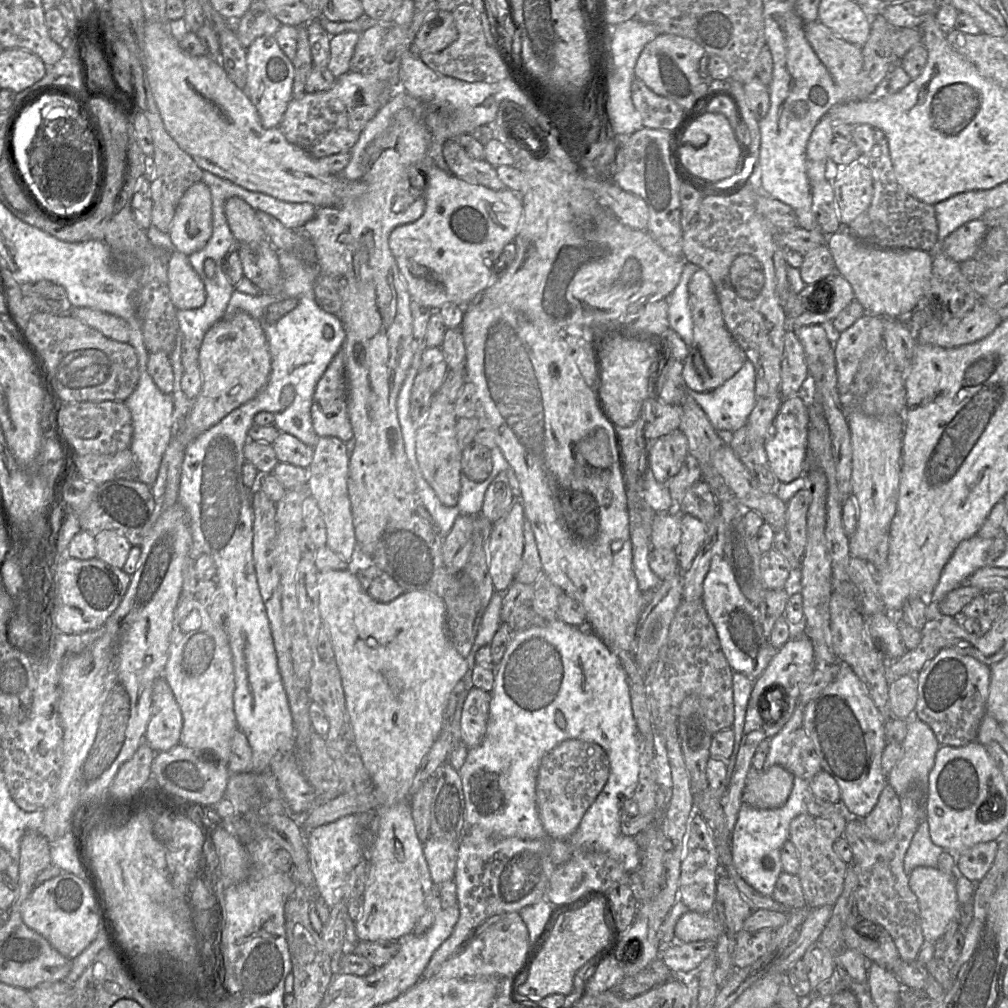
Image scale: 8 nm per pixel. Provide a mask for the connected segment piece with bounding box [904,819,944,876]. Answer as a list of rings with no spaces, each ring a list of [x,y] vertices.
[[[925,819],[916,830],[904,857],[904,872],[909,876],[919,866],[936,868],[938,857],[944,851],[935,845],[929,833],[929,824]]]

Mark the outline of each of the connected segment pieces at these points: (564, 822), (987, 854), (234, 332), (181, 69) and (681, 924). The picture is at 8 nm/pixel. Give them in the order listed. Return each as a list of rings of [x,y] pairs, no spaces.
[[[579,739],[561,742],[548,752],[540,764],[536,801],[540,820],[552,840],[567,840],[600,794],[610,775],[610,761],[598,744]]]
[[[998,841],[982,842],[956,857],[956,872],[973,883],[980,882],[993,865]]]
[[[245,312],[235,314],[231,319],[220,319],[205,334],[199,349],[198,367],[202,376],[202,387],[185,419],[176,425],[173,438],[181,444],[174,459],[167,467],[166,487],[161,511],[178,503],[181,468],[184,453],[189,444],[202,433],[217,425],[229,413],[253,399],[267,384],[271,373],[271,356],[268,341],[260,321]]]
[[[146,23],[144,27],[144,48],[142,51],[142,65],[146,73],[155,103],[161,115],[164,127],[173,140],[179,147],[192,157],[195,163],[205,171],[208,171],[220,178],[229,180],[249,191],[260,192],[272,196],[278,200],[291,203],[310,203],[317,209],[326,206],[335,206],[340,204],[344,199],[349,197],[358,196],[365,190],[365,185],[362,180],[349,182],[339,177],[330,175],[324,170],[321,170],[317,159],[309,156],[306,152],[292,145],[287,141],[279,128],[266,129],[263,127],[259,114],[252,104],[245,92],[239,89],[233,81],[228,77],[225,69],[217,58],[212,58],[208,55],[205,56],[191,56],[186,54],[179,47],[179,42],[172,36],[168,30],[168,23]]]
[[[688,911],[677,921],[674,928],[675,938],[683,942],[714,941],[725,931],[724,923],[715,911],[698,913]]]

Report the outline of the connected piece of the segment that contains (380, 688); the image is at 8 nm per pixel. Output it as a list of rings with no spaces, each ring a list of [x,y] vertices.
[[[335,569],[318,573],[316,592],[321,621],[328,628],[334,651],[335,662],[339,669],[345,696],[346,709],[349,714],[355,743],[362,762],[371,777],[374,796],[378,801],[378,808],[375,810],[375,815],[373,816],[373,831],[371,833],[370,845],[365,857],[369,864],[369,873],[365,891],[362,896],[363,907],[361,915],[355,921],[354,928],[357,937],[361,941],[398,941],[402,937],[413,933],[417,922],[427,909],[426,899],[433,887],[433,881],[430,876],[428,864],[424,857],[423,843],[417,836],[412,818],[410,787],[424,756],[429,752],[442,730],[444,712],[448,704],[450,693],[457,682],[460,681],[467,672],[468,663],[466,658],[459,654],[448,638],[446,627],[446,607],[443,599],[432,592],[419,590],[404,591],[400,596],[391,602],[382,603],[369,596],[369,594],[363,589],[356,575],[350,573],[348,570]]]

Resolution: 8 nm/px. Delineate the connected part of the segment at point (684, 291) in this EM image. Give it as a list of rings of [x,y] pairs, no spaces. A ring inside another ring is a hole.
[[[685,261],[679,282],[667,297],[669,327],[688,346],[693,339],[693,322],[689,304],[688,282],[698,269],[697,265]]]

